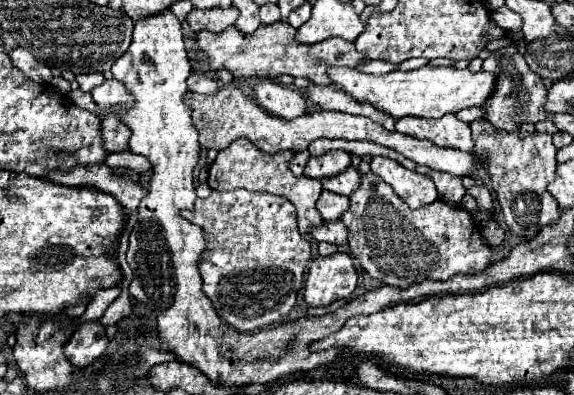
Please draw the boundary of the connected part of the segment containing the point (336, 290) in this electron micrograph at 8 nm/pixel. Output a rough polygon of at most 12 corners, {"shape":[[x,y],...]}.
{"shape":[[347,253],[313,259],[305,303],[331,305],[357,287]]}

